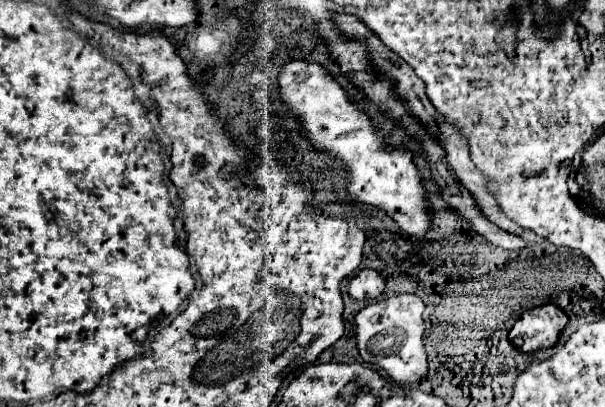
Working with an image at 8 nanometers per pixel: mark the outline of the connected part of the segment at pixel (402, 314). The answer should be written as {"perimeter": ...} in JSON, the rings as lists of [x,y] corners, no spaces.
{"perimeter":[[[394,295],[360,309],[354,317],[354,323],[362,361],[386,369],[386,373],[398,383],[420,381],[428,369],[426,351],[422,345],[422,313],[424,303],[418,295]]]}

